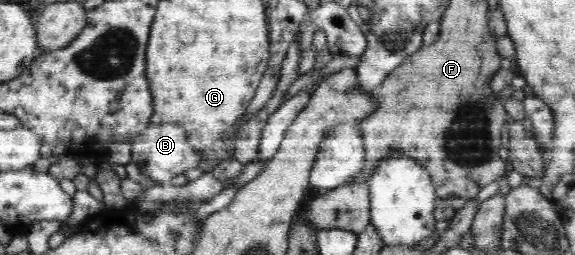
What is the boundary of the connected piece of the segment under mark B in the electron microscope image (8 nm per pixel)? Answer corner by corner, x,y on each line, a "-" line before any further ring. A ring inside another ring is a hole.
174,123
149,124
139,136
131,141
133,159
141,172
157,184
165,184
188,169
199,169
198,151
190,145
185,128

